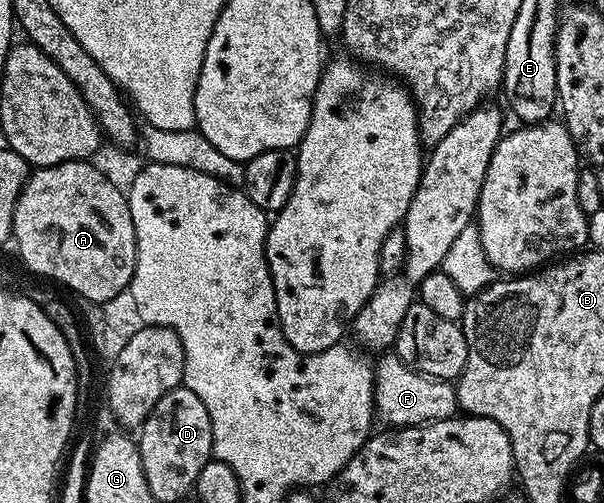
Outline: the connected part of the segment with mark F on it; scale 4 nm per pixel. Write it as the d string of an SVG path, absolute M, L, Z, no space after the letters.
M390 355L375 365L373 379L373 404L378 418L386 421L389 427L408 427L411 425L428 425L431 421L446 421L458 412L457 391L453 381L441 381L438 377L424 377L416 373L408 365L402 363L400 357Z

